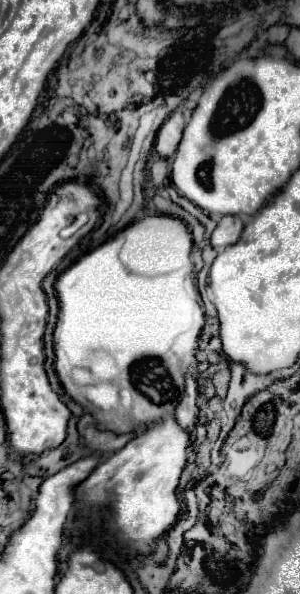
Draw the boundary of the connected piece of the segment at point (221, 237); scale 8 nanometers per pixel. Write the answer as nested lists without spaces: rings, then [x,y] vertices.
[[[223,215],[223,219],[219,221],[217,229],[211,235],[211,245],[215,249],[229,247],[229,245],[237,243],[243,229],[245,229],[245,223],[239,215]]]

